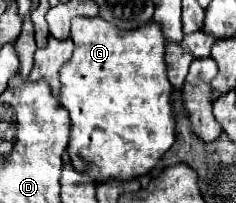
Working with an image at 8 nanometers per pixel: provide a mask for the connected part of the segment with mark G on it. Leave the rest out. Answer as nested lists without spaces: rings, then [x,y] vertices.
[[[75,17],[71,21],[71,39],[75,43],[75,51],[69,59],[67,65],[63,65],[61,69],[61,93],[59,93],[59,101],[61,105],[69,111],[71,115],[71,139],[69,139],[69,159],[71,163],[79,169],[79,171],[87,171],[91,175],[93,181],[107,181],[107,179],[131,179],[131,177],[139,177],[149,173],[157,161],[161,159],[161,155],[175,143],[175,113],[173,113],[173,85],[167,77],[167,63],[165,63],[165,39],[163,39],[163,31],[159,27],[159,23],[151,21],[151,23],[143,23],[143,27],[135,29],[135,31],[123,31],[119,27],[115,27],[113,23],[107,23],[103,17]]]

